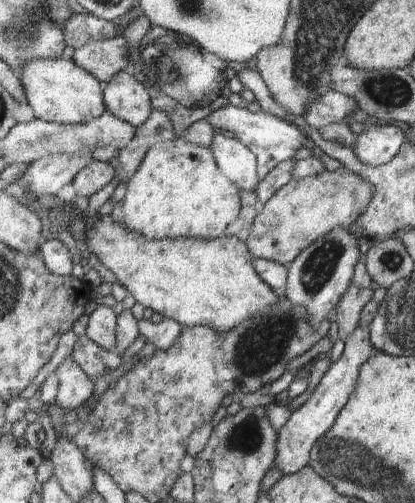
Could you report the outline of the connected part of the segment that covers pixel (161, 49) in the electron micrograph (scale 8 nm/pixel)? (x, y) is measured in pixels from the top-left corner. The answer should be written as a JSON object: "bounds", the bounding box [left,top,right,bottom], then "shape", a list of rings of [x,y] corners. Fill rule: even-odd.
{"bounds":[132,26,236,137],"shape":[[[150,26],[148,32],[138,45],[138,51],[132,54],[132,75],[148,90],[154,108],[169,113],[177,137],[182,137],[186,128],[194,122],[204,119],[209,113],[228,105],[228,97],[232,93],[230,80],[236,72],[228,67],[228,63],[213,53],[207,52],[191,37],[165,30],[160,26]]]}

